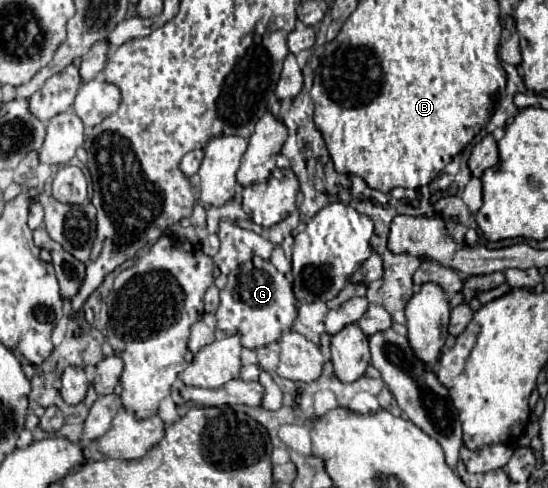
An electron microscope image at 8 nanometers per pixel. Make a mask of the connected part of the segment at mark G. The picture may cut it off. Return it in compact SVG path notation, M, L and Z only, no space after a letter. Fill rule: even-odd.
M258 256L228 274L228 284L224 290L220 290L220 298L222 302L216 312L216 326L226 334L240 332L244 348L260 348L276 342L280 334L290 330L292 322L296 320L296 298L292 284L268 260Z

